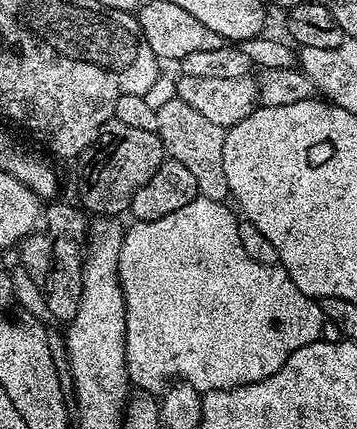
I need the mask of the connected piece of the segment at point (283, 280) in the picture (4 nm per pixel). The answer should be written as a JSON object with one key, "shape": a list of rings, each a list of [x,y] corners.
{"shape":[[[196,197],[191,200],[190,204],[183,205],[176,212],[171,212],[168,216],[162,216],[158,220],[146,220],[145,222],[133,221],[129,230],[123,231],[120,240],[120,255],[118,256],[118,272],[120,273],[120,287],[124,293],[124,303],[126,304],[126,340],[124,347],[126,348],[126,368],[128,369],[128,381],[137,391],[153,396],[160,396],[173,380],[188,382],[194,389],[201,392],[209,390],[229,390],[230,388],[238,388],[242,384],[250,384],[249,378],[214,378],[214,374],[204,374],[204,320],[238,320],[238,296],[286,296],[286,352],[298,352],[298,348],[306,348],[306,344],[321,341],[320,334],[326,327],[326,319],[324,313],[320,311],[320,303],[317,299],[308,298],[298,288],[298,284],[294,284],[294,280],[290,280],[290,276],[284,271],[284,267],[277,264],[267,266],[266,264],[258,264],[258,260],[250,260],[250,256],[246,256],[246,248],[242,248],[242,240],[238,236],[238,228],[240,222],[237,215],[232,215],[233,207],[219,202],[218,200],[210,200],[209,198]]]}

